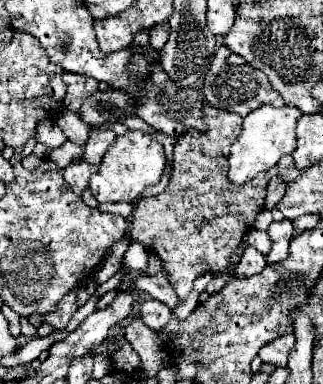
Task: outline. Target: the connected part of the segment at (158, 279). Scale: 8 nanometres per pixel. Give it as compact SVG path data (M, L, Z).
M158 271L156 275L138 275L134 281L132 281L132 287L136 291L142 291L142 293L148 293L150 297L166 303L170 309L174 309L180 299L178 295L174 293L168 277L166 277L166 271Z

